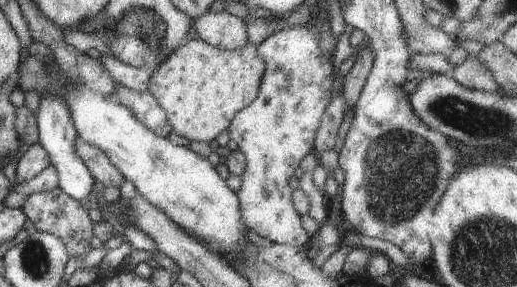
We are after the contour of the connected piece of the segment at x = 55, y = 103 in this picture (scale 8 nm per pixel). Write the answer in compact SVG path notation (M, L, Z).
M54 95L40 97L40 105L36 116L36 125L38 125L39 144L46 149L50 155L51 164L57 168L59 187L66 195L70 195L79 202L85 204L93 195L94 175L86 167L86 163L76 155L76 137L78 132L74 127L72 115L68 105Z

